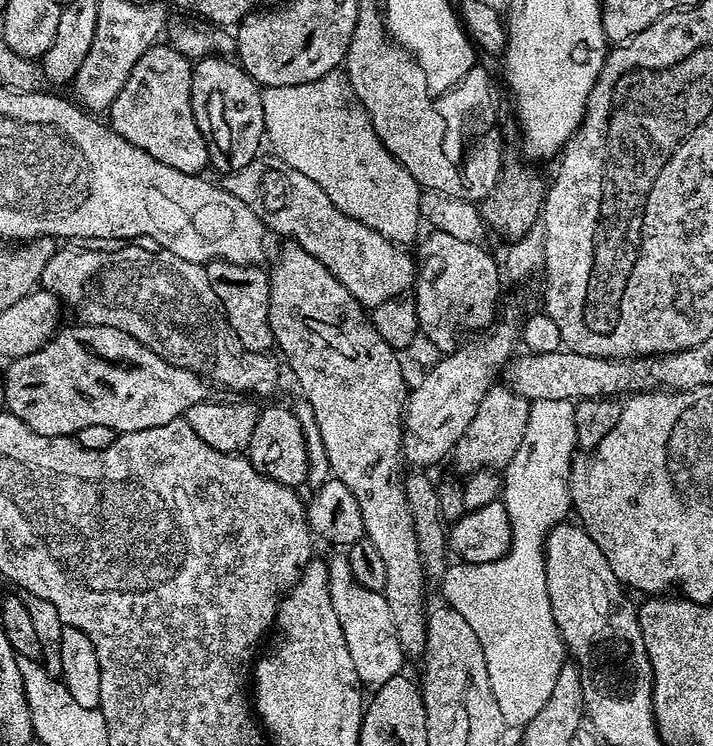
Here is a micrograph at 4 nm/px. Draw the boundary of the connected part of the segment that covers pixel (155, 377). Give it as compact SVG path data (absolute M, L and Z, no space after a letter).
M77 323L75 327L57 331L36 353L13 359L7 365L8 373L2 376L6 386L7 411L22 418L30 430L47 436L75 437L82 426L110 426L110 430L123 434L166 426L166 422L181 419L190 406L209 399L209 385L201 373L166 362L154 354L154 350L142 346L142 342L130 338L130 334L110 326Z

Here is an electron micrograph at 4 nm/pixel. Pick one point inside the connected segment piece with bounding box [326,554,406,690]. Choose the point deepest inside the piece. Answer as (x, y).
(367, 625)

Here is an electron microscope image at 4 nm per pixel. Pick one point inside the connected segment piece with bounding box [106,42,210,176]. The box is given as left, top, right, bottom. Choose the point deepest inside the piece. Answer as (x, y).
(153, 111)

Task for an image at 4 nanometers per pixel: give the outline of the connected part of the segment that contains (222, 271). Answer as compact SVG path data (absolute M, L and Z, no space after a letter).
M211 260L206 265L210 286L214 286L214 294L218 294L220 309L224 311L224 317L228 320L228 325L234 330L238 342L246 352L267 353L268 347L273 347L272 331L270 330L270 282L269 273L263 267L254 264L227 264L225 260Z

